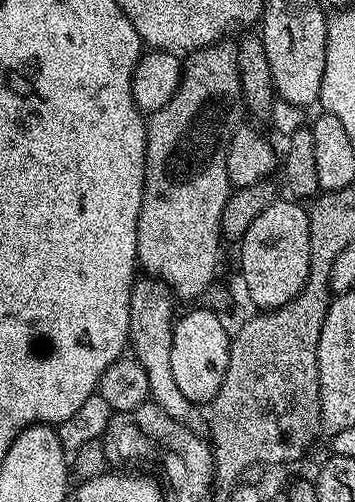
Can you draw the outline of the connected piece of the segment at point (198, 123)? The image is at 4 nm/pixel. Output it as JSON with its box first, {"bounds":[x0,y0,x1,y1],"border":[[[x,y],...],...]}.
{"bounds":[137,41,245,300],"border":[[[216,41],[207,47],[198,47],[196,51],[190,52],[182,60],[183,80],[179,82],[177,93],[172,97],[160,111],[150,112],[147,124],[147,148],[145,149],[145,185],[143,186],[143,196],[141,197],[141,213],[137,221],[137,253],[139,254],[137,263],[143,267],[148,276],[160,279],[163,284],[171,290],[172,296],[176,300],[195,299],[204,294],[212,286],[211,278],[215,275],[215,262],[219,259],[219,243],[221,244],[221,232],[219,222],[221,213],[225,209],[228,197],[231,196],[232,186],[227,176],[227,146],[231,144],[231,134],[236,127],[240,126],[244,118],[245,108],[243,105],[243,94],[241,93],[241,77],[237,63],[239,48],[234,42]]]}

